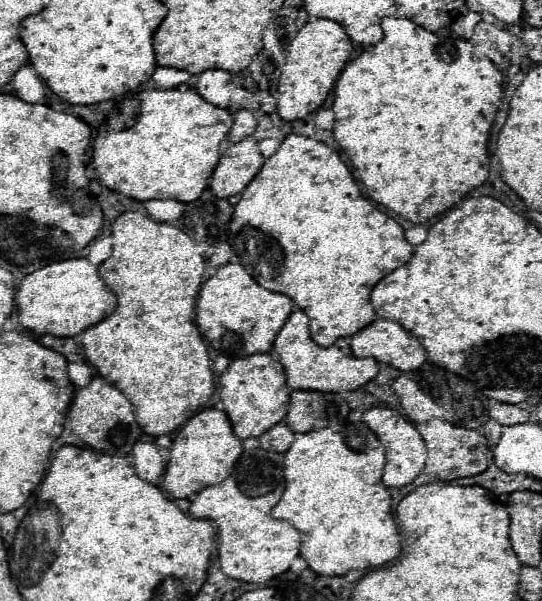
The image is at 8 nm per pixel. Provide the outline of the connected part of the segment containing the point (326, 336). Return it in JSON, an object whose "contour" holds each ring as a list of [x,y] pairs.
{"contour":[[[298,133],[286,135],[278,151],[266,159],[258,175],[244,189],[234,217],[242,225],[238,233],[244,237],[242,263],[246,271],[260,287],[288,295],[306,311],[312,339],[320,347],[330,347],[336,339],[354,335],[376,317],[370,303],[372,287],[404,265],[414,251],[404,237],[404,229],[360,195],[360,187],[340,155],[326,143]]]}

